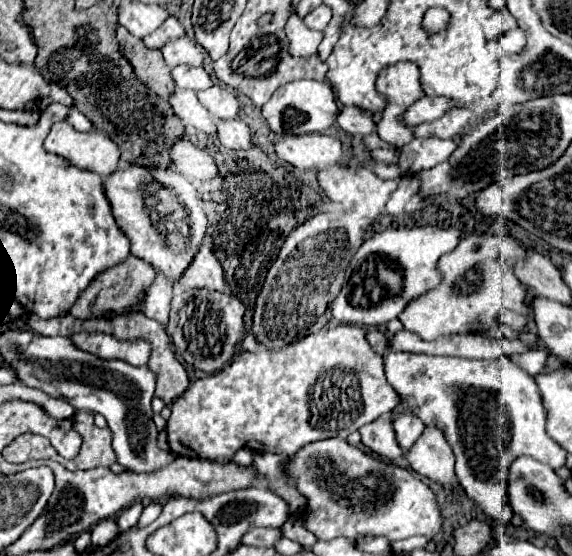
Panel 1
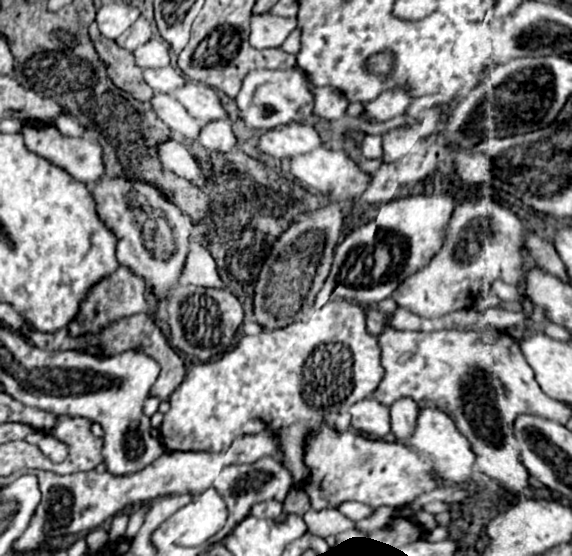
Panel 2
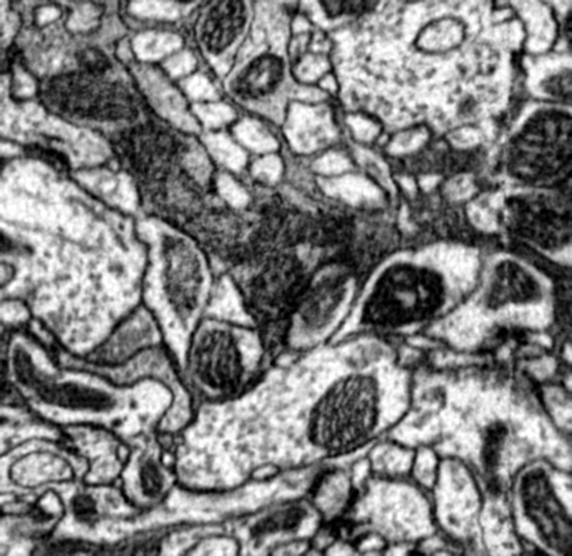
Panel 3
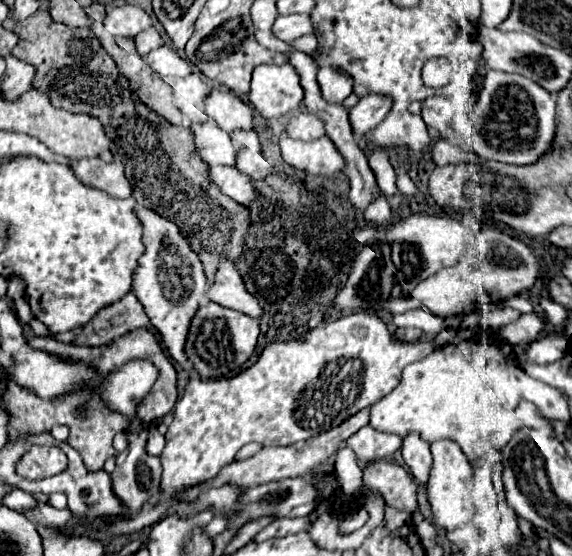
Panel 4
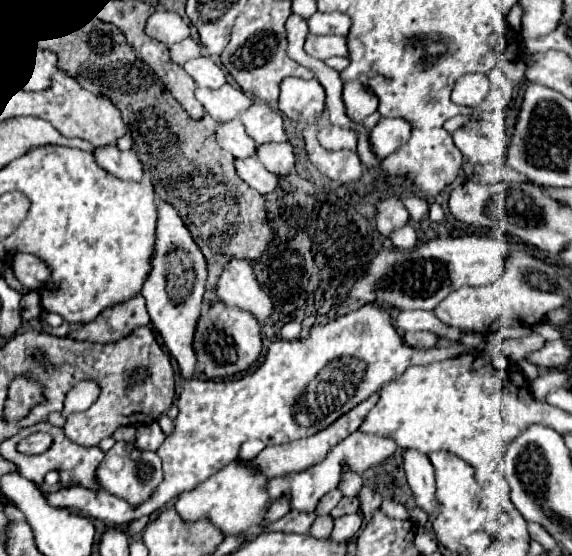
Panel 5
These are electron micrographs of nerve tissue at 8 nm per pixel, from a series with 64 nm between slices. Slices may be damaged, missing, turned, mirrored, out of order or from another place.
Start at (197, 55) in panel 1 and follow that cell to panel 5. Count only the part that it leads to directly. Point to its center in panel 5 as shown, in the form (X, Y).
(206, 75)

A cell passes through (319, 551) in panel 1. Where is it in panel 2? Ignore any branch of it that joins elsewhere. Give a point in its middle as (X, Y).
(319, 523)

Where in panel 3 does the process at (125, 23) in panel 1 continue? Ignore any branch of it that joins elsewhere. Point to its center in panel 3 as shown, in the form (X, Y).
(151, 46)

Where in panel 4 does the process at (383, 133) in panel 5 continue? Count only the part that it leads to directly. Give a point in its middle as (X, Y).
(367, 114)

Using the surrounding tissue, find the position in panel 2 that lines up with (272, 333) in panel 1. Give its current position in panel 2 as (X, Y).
(263, 322)

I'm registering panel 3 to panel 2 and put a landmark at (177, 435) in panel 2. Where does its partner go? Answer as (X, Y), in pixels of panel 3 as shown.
(193, 467)

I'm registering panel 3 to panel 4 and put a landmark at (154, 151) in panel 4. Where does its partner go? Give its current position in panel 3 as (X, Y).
(171, 165)

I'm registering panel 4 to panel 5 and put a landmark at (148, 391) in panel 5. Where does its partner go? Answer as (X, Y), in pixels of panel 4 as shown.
(147, 395)

